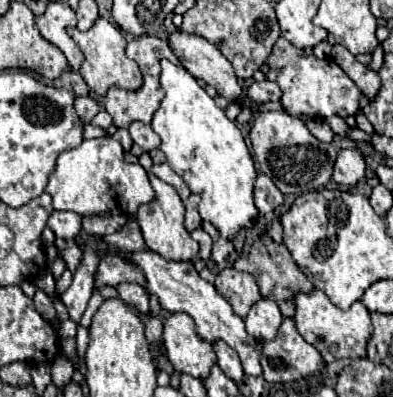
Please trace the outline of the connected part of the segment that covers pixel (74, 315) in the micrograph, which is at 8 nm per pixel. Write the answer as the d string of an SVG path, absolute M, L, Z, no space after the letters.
M87 244L83 250L83 262L79 270L73 276L73 284L67 288L67 292L61 294L61 302L65 304L69 312L69 320L79 322L87 302L93 294L93 274L97 270L97 254L93 252L93 244Z

